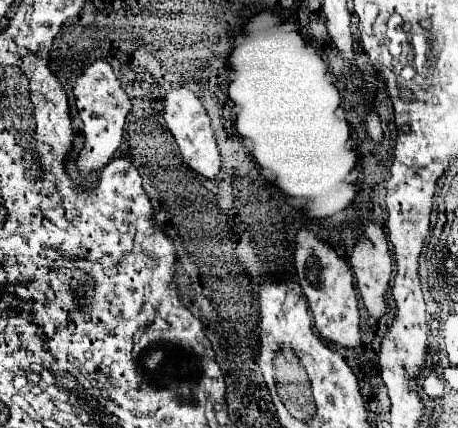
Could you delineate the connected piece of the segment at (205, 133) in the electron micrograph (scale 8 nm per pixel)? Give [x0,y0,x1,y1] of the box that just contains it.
[164,88,222,178]

